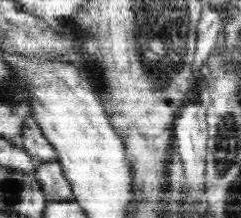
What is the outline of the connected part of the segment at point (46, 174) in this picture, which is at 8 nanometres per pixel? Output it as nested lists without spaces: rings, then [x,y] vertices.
[[[58,161],[37,163],[34,169],[37,181],[48,202],[71,200],[73,190]]]

